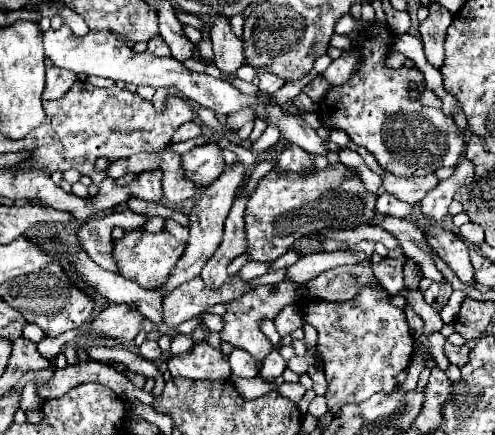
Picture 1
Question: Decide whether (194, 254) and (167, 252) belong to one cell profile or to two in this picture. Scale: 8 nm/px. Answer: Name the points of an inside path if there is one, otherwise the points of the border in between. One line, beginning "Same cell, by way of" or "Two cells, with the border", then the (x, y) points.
Two cells, with the border (157, 289), (157, 287), (164, 284), (172, 268), (178, 263), (180, 256), (185, 250), (185, 244)

